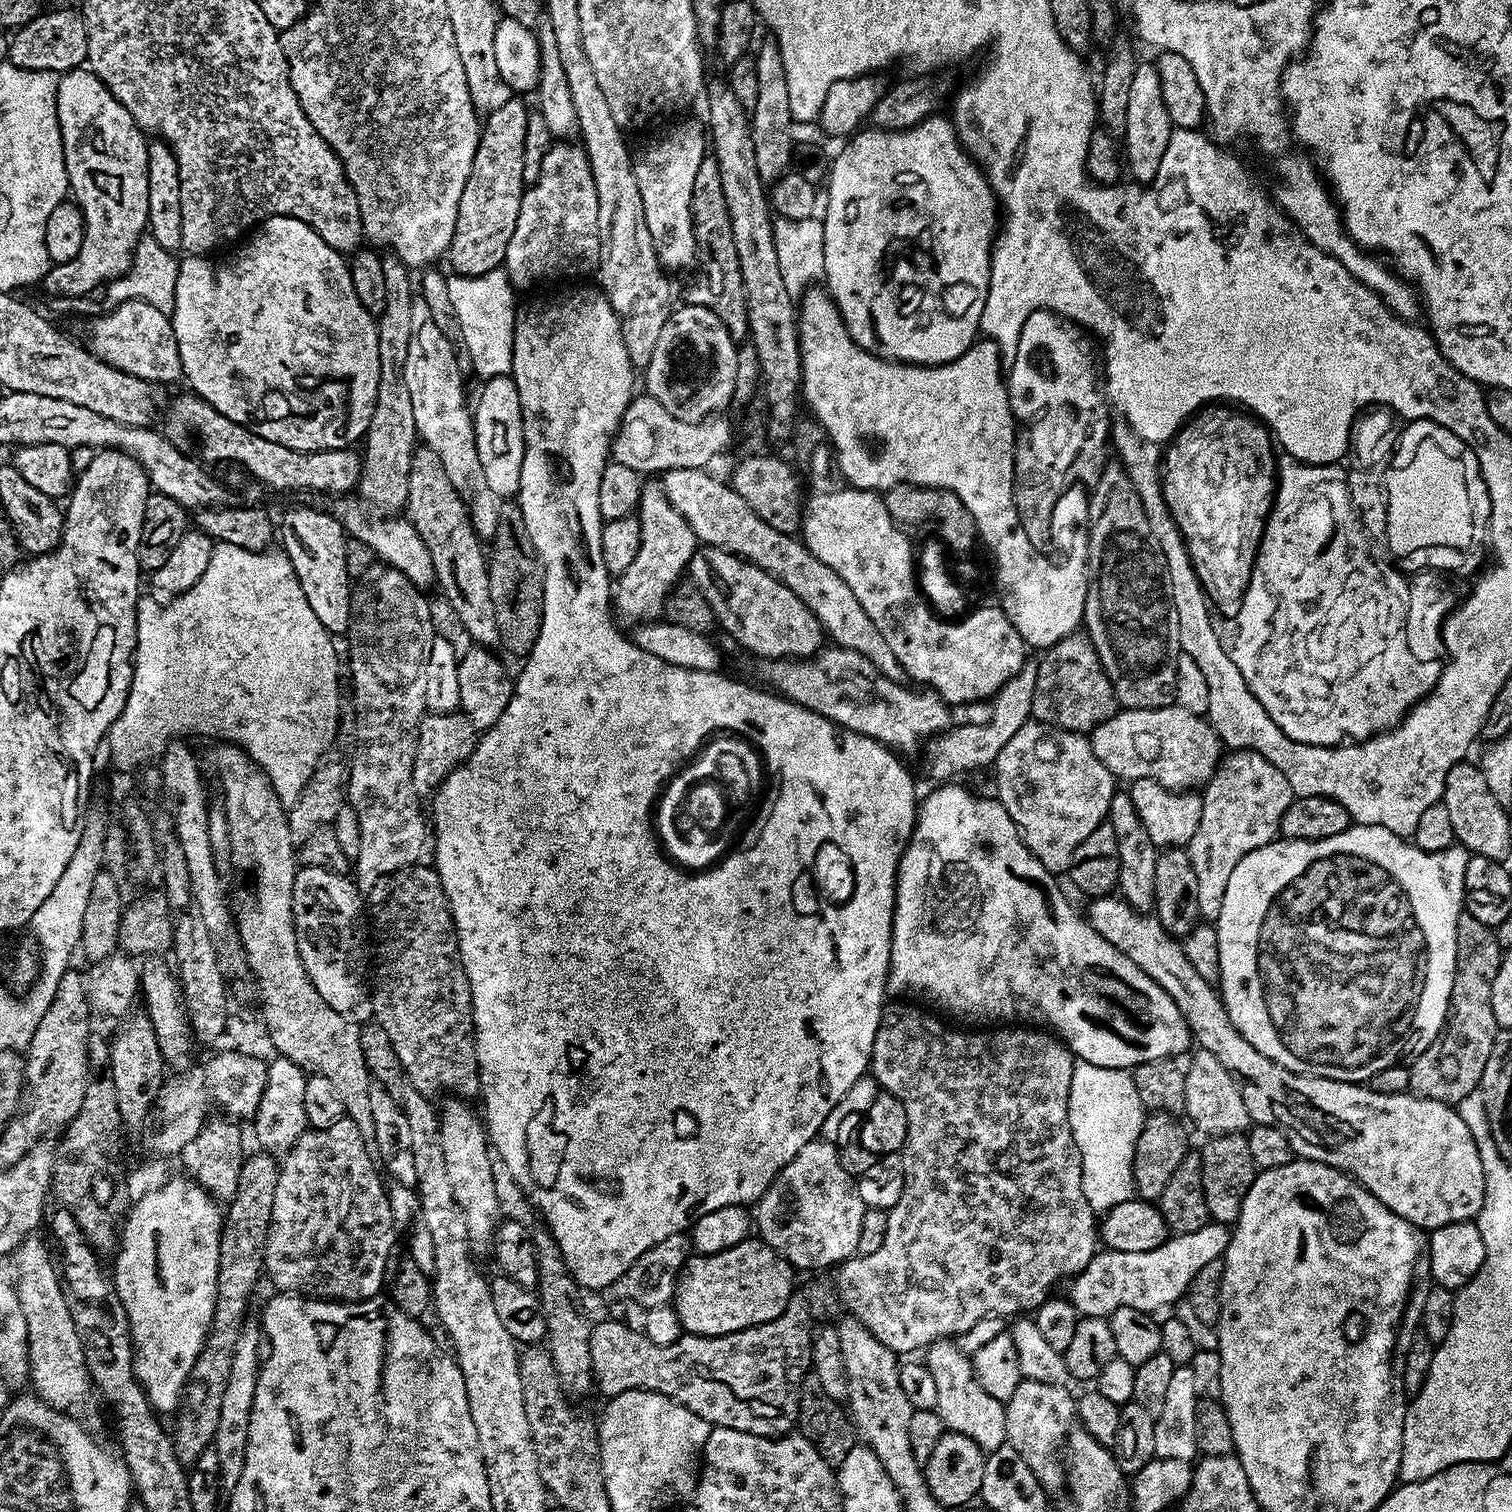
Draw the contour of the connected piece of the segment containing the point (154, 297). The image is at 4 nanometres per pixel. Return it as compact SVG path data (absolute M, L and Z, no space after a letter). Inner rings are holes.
M146 234L137 241L132 255L132 266L127 272L109 281L105 287L95 288L84 296L63 297L60 304L70 314L82 314L88 316L87 318L95 318L101 315L102 311L111 311L128 300L140 300L154 306L162 313L171 315L178 268L177 257L160 246L150 234ZM98 306L101 308L99 309Z

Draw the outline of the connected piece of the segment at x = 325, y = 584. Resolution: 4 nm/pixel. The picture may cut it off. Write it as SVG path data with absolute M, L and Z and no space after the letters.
M292 508L281 518L280 524L278 520L278 540L279 538L284 543L283 555L292 563L294 574L302 586L302 594L306 595L308 603L313 606L314 619L320 623L321 628L327 628L333 634L347 633L353 585L346 566L349 537L343 526L327 510L319 512L316 508Z

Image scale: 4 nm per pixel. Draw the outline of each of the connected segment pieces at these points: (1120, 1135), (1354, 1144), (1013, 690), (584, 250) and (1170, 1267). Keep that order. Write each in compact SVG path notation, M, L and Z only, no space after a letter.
M1083 1062L1074 1063L1074 1074L1070 1082L1070 1102L1068 1103L1070 1130L1078 1150L1082 1154L1082 1194L1090 1202L1093 1212L1103 1214L1114 1206L1133 1199L1133 1160L1139 1134L1143 1129L1146 1109L1138 1098L1134 1078L1127 1068L1107 1068Z
M1112 894L1095 897L1089 904L1092 905L1089 906L1088 913L1086 912L1086 919L1091 924L1092 929L1098 934L1102 934L1102 938L1106 942L1110 942L1110 946L1114 946L1122 954L1126 954L1126 958L1130 958L1130 962L1134 962L1134 966L1138 966L1138 970L1142 970L1150 978L1154 978L1154 982L1158 982L1158 986L1162 986L1162 990L1166 990L1166 994L1170 994L1179 1019L1183 1023L1184 1020L1188 1023L1193 1038L1200 1043L1197 1045L1203 1051L1214 1054L1214 1058L1218 1058L1218 1062L1222 1062L1222 1066L1226 1066L1226 1070L1230 1070L1230 1074L1236 1077L1240 1085L1240 1093L1246 1102L1249 1117L1257 1124L1274 1126L1278 1130L1282 1130L1282 1134L1286 1134L1286 1138L1290 1138L1290 1146L1297 1157L1322 1162L1332 1168L1337 1168L1340 1172L1348 1173L1353 1180L1357 1180L1370 1194L1374 1194L1374 1198L1382 1201L1391 1212L1406 1218L1411 1224L1416 1224L1419 1228L1425 1230L1433 1230L1446 1226L1448 1223L1475 1221L1476 1217L1480 1215L1482 1202L1484 1201L1482 1162L1478 1159L1478 1148L1474 1146L1474 1138L1470 1138L1470 1130L1466 1130L1466 1122L1462 1122L1459 1111L1453 1105L1443 1104L1437 1100L1427 1100L1425 1096L1413 1096L1411 1091L1399 1092L1398 1094L1378 1094L1374 1089L1365 1086L1363 1083L1351 1084L1350 1082L1331 1080L1321 1076L1307 1076L1278 1066L1278 1062L1274 1062L1270 1058L1266 1058L1266 1054L1254 1050L1254 1046L1250 1046L1250 1042L1246 1042L1246 1038L1242 1038L1240 1031L1228 1021L1228 1012L1224 1008L1224 1001L1221 1000L1219 991L1213 987L1209 980L1202 978L1202 974L1198 974L1198 970L1194 970L1194 966L1190 966L1190 958L1186 958L1183 943L1177 937L1169 934L1156 920L1155 915L1135 912L1127 902Z
M1025 663L1023 670L1014 674L1010 682L999 689L993 697L992 720L989 724L966 724L958 728L951 727L933 737L925 747L926 770L934 782L948 782L958 778L956 776L984 768L991 767L1001 752L1003 746L1014 736L1012 724L1017 730L1022 730L1024 724L1029 723L1032 715L1032 698L1034 696L1034 682L1036 681L1036 664Z
M568 142L551 145L541 160L536 180L524 189L518 222L514 222L514 234L510 234L502 265L513 289L595 273L600 263L602 229L592 167L579 143L564 143Z
M1210 1222L1202 1230L1190 1234L1173 1235L1162 1246L1149 1252L1101 1251L1086 1266L1084 1272L1071 1277L1066 1292L1081 1316L1111 1317L1114 1310L1130 1306L1134 1310L1159 1313L1159 1308L1175 1305L1185 1299L1190 1282L1202 1266L1221 1259L1228 1248L1230 1228L1226 1224Z

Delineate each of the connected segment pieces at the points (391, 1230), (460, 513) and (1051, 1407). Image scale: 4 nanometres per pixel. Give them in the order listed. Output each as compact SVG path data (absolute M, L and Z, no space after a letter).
M347 1118L334 1122L334 1126L325 1128L309 1128L294 1142L287 1156L283 1157L280 1164L280 1177L278 1178L278 1190L274 1190L274 1214L268 1231L268 1241L264 1251L264 1272L272 1279L275 1291L280 1294L299 1294L309 1298L322 1300L334 1300L337 1302L355 1302L358 1300L371 1300L381 1295L384 1288L384 1271L386 1270L386 1258L394 1251L395 1240L398 1240L398 1229L394 1218L390 1214L390 1202L388 1201L388 1189L385 1181L380 1181L381 1169L374 1159L373 1153L366 1150L362 1134L358 1126Z
M426 446L417 447L412 454L404 508L407 519L413 523L432 556L435 583L441 588L441 595L454 608L473 643L479 647L497 647L500 635L491 601L490 568L485 553L482 554L483 543L468 519L468 508L460 492L450 482L438 456Z
M1021 1379L1014 1390L1014 1394L1006 1401L1006 1442L1022 1454L1026 1466L1034 1470L1034 1478L1044 1488L1044 1491L1055 1493L1056 1487L1062 1484L1062 1460L1056 1455L1061 1455L1066 1441L1073 1431L1072 1419L1078 1416L1078 1400L1067 1392L1064 1384L1047 1384Z

